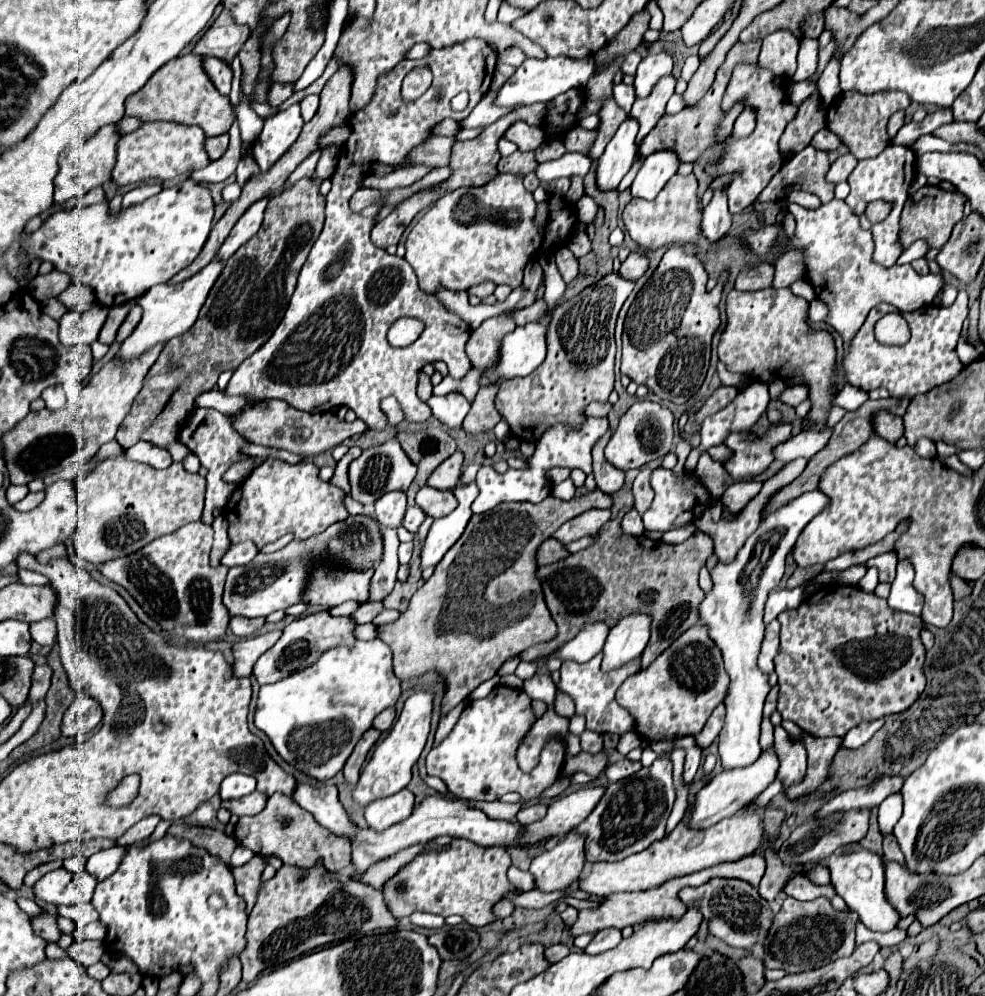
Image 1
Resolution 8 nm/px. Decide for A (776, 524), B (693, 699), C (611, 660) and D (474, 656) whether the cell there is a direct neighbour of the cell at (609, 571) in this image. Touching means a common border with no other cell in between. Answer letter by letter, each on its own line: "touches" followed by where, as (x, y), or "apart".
A: touches (699, 606)
B: touches (670, 644)
C: touches (649, 627)
D: touches (547, 605)

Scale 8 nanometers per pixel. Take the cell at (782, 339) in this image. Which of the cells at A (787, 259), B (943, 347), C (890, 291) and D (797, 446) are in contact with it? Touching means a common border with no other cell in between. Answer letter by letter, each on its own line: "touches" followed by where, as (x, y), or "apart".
A: touches (780, 287)
B: touches (833, 379)
C: touches (828, 327)
D: touches (817, 430)

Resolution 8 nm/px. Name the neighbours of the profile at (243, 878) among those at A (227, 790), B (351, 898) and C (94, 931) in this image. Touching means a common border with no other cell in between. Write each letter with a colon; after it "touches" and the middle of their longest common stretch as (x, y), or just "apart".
A: apart
B: touches (255, 896)
C: apart

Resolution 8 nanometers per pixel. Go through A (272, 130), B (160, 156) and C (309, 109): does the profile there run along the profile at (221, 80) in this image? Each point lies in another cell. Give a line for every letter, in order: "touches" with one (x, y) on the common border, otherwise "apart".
A: apart
B: apart
C: apart

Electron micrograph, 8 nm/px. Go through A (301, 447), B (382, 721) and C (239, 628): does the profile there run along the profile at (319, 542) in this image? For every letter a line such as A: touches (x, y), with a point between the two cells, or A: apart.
A: apart
B: apart
C: touches (247, 616)

